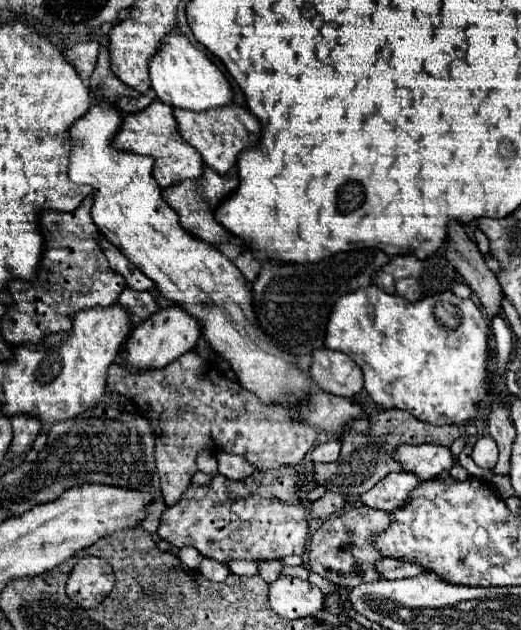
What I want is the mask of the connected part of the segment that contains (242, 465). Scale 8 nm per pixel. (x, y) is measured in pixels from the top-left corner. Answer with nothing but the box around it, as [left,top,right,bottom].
[218,452,256,480]

